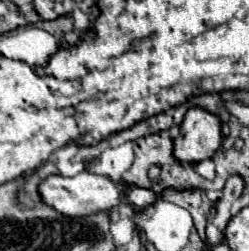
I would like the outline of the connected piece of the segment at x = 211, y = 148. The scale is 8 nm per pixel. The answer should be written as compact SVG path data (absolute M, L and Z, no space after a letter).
M192 107L180 125L178 139L174 139L174 159L178 163L200 163L210 159L220 143L222 131L218 117L200 107Z

